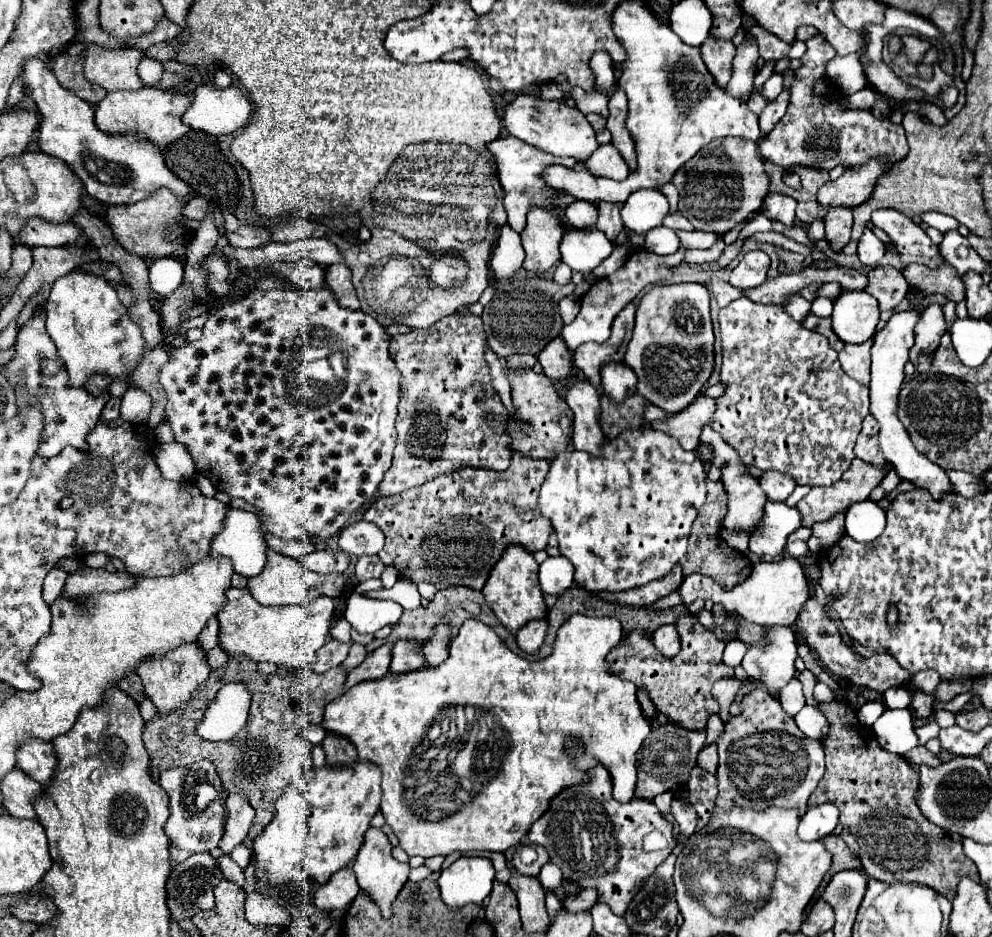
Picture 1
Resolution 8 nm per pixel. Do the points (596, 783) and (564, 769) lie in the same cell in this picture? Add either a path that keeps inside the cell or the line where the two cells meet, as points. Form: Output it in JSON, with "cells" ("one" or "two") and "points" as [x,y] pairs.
{"cells":"two","points":[[556,796],[566,787],[585,782],[587,779],[585,772],[597,766],[597,764],[602,764],[610,772],[613,796],[618,801]]}

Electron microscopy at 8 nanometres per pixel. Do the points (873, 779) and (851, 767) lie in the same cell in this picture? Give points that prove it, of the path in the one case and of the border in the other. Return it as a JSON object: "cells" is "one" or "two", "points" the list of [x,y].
{"cells":"one","points":[[860,769]]}

